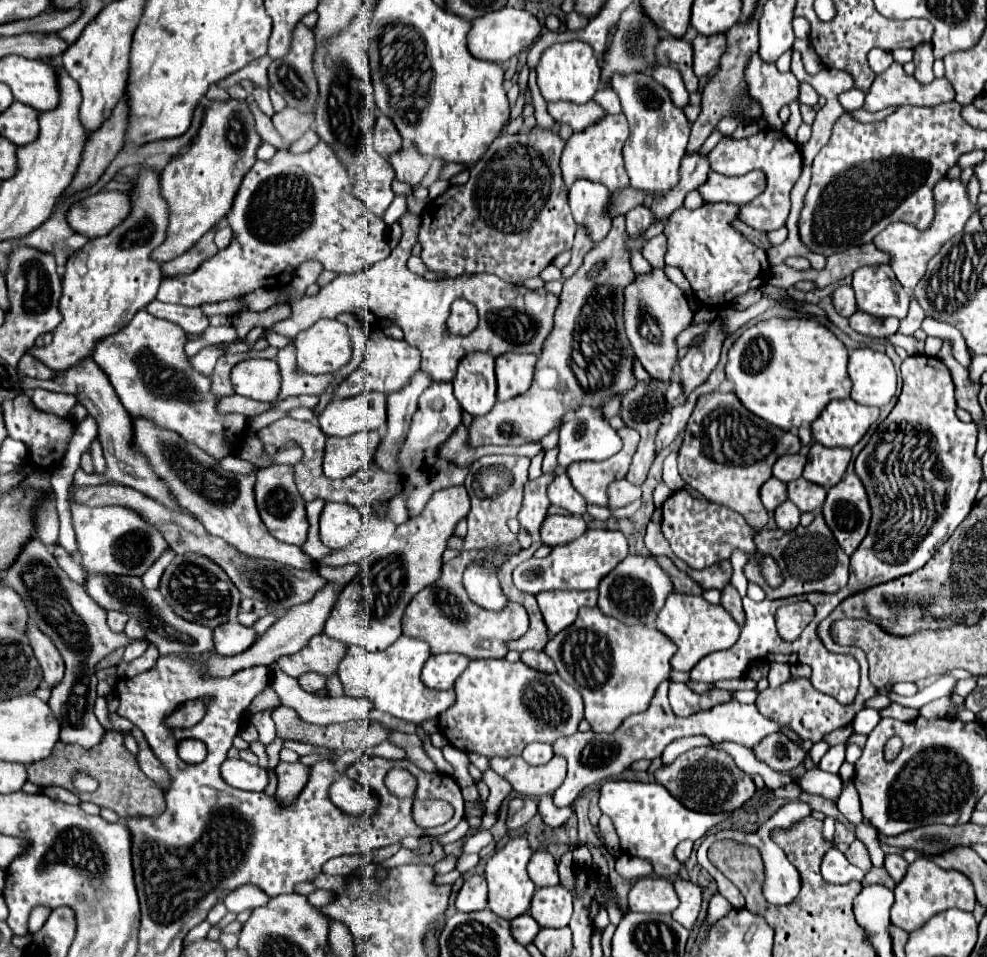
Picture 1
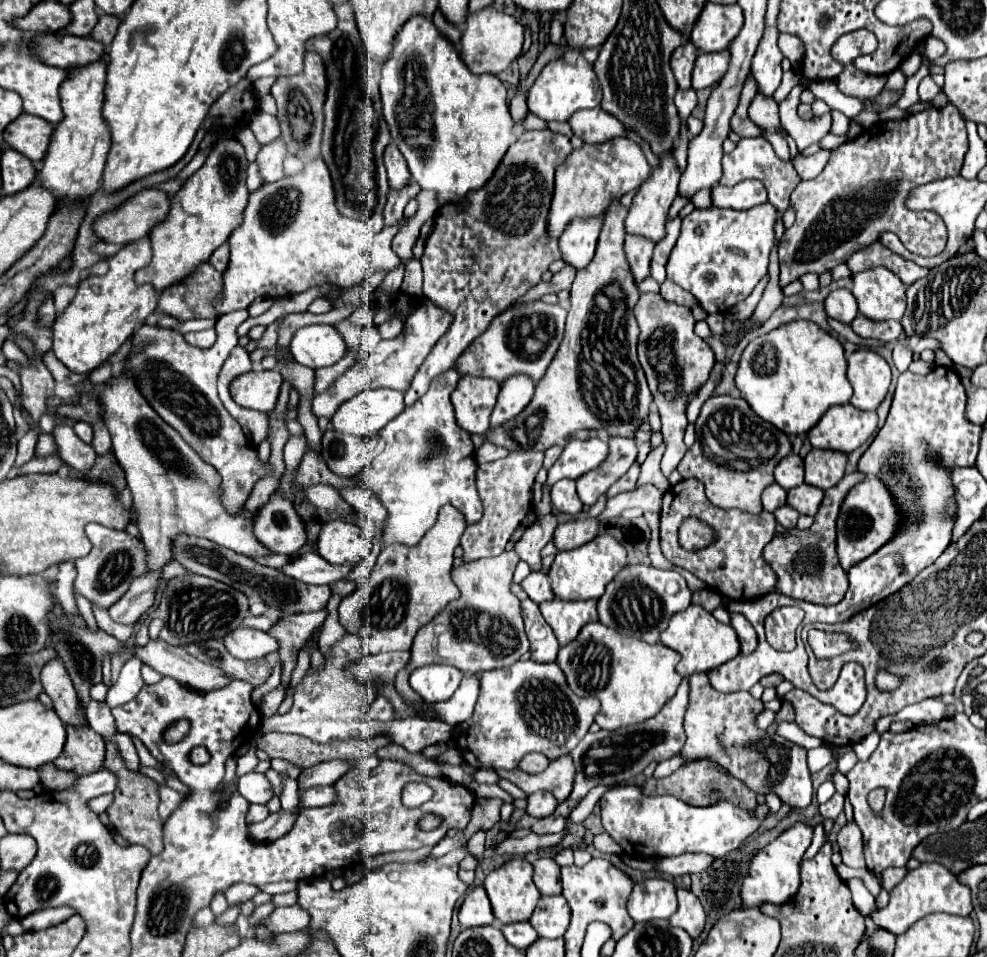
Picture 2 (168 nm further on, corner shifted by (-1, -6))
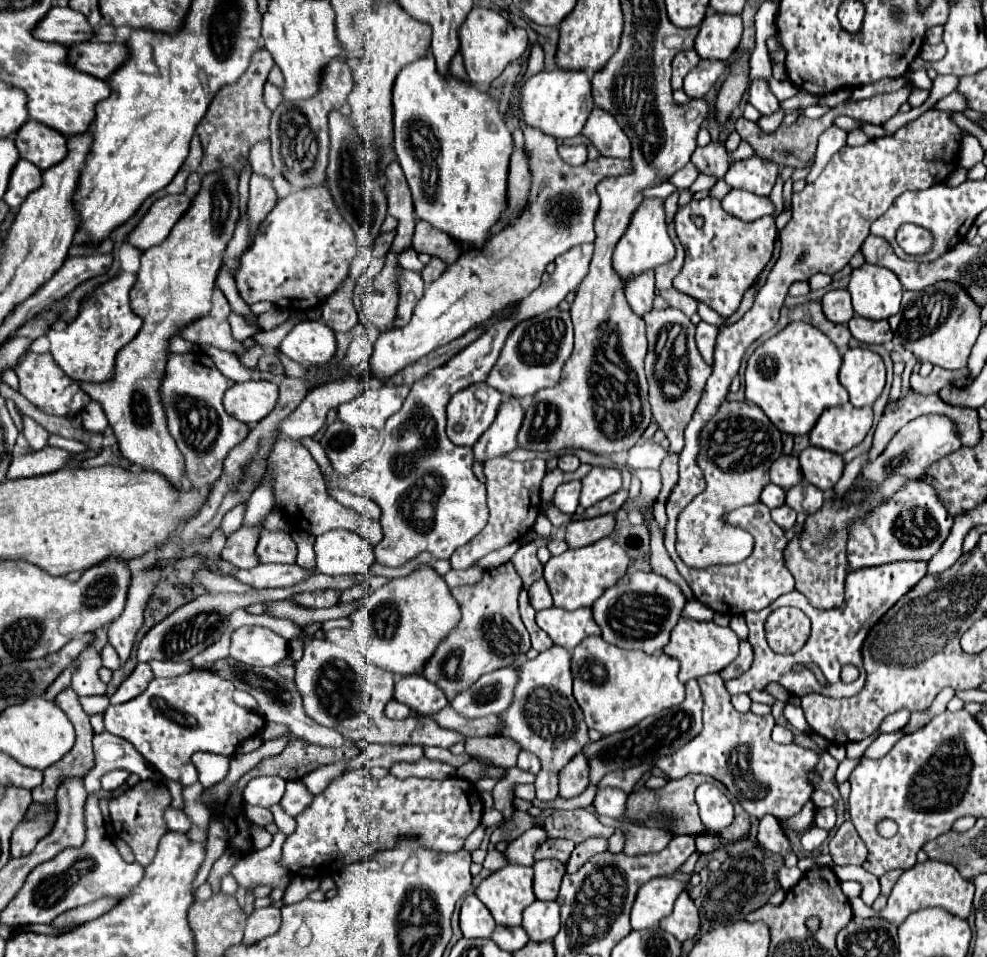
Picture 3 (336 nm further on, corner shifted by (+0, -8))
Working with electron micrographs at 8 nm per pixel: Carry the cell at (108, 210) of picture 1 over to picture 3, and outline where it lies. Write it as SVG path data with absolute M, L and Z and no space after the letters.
M169 194L155 200L145 216L139 220L139 224L131 230L127 242L139 250L161 244L169 236L175 222L185 214L189 202L191 198L185 194Z

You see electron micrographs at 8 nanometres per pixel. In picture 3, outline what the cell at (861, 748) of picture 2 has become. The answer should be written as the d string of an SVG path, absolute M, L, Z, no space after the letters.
M907 710L887 716L879 726L879 734L889 734L889 732L897 732L897 730L905 728L905 724L909 722L909 716L911 716L911 712L907 712Z

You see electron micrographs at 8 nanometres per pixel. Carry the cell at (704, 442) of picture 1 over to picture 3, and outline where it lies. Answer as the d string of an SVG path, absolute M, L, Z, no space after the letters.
M729 400L719 406L715 418L703 426L699 436L697 466L703 470L707 488L683 510L677 522L675 546L687 566L703 568L711 564L735 564L751 554L751 534L725 524L723 514L759 502L761 490L769 484L769 466L781 456L781 452L781 432L759 406Z

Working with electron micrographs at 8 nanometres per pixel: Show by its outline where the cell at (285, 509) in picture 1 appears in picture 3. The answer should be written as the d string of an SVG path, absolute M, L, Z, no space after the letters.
M263 530L257 544L257 556L261 562L291 564L297 558L297 546L291 534L283 530Z

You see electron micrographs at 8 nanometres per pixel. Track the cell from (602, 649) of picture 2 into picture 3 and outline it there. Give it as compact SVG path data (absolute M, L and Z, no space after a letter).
M587 636L575 650L571 658L571 672L573 672L573 696L583 708L585 722L589 728L599 730L603 736L623 732L647 716L659 714L665 708L681 704L685 698L685 684L679 682L679 662L667 656L665 652L643 654L643 650L623 650L605 642L601 636Z

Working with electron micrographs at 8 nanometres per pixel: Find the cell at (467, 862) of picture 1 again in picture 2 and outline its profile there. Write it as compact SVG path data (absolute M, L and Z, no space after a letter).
M480 830L468 840L468 852L476 854L478 860L482 860L482 856L484 856L484 838L486 838L486 832Z

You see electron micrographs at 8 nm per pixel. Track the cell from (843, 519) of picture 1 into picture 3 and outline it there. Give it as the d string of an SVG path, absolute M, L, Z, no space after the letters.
M909 480L899 488L899 492L895 492L895 496L849 524L849 568L859 570L897 560L929 560L945 542L951 524L953 518L945 512L945 506L933 486L927 486L923 480Z

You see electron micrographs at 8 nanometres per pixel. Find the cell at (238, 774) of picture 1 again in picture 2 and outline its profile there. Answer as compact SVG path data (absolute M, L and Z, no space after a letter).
M256 772L244 774L238 780L238 792L250 804L266 804L274 796L274 790L272 790L272 784L268 782L268 778L264 774L256 774Z

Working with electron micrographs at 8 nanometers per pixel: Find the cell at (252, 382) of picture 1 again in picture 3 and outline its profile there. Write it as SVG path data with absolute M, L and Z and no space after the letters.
M247 380L241 384L233 384L223 398L223 406L227 414L245 422L257 424L265 418L277 402L279 386L269 380Z

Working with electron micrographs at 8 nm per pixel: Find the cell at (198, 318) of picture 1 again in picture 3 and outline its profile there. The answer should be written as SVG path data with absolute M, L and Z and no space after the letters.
M213 346L207 348L207 354L215 362L215 366L221 370L221 374L233 382L245 382L253 378L253 374L257 372L257 368L245 368L241 362L241 356L237 354L231 354L231 352L213 348Z

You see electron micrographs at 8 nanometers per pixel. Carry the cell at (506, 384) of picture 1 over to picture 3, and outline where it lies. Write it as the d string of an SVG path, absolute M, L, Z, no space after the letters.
M507 398L497 416L495 422L487 428L487 434L479 438L479 442L473 446L475 460L489 460L495 456L503 456L509 450L517 448L515 436L519 432L519 426L523 422L523 406L517 398Z

